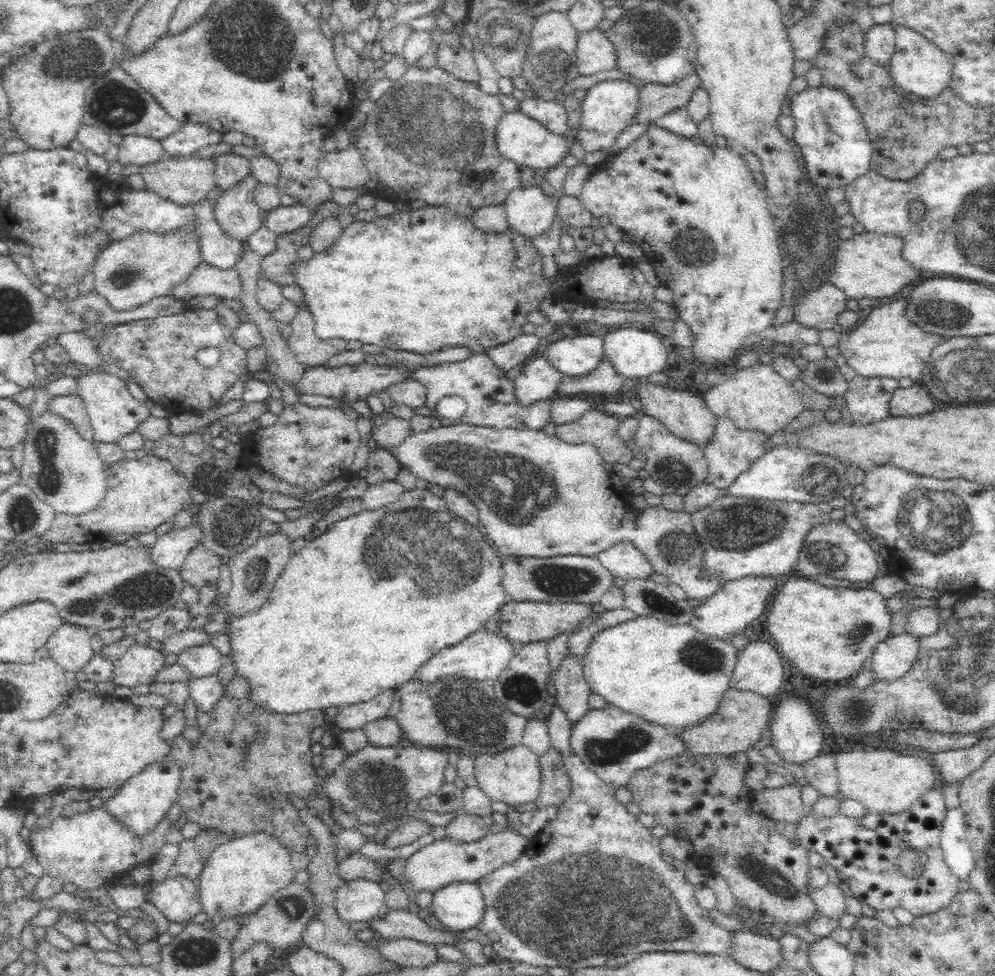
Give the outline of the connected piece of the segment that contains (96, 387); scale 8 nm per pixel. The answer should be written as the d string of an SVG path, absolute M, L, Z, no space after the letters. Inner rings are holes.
M104 366L96 369L82 368L82 374L76 376L75 381L77 395L85 404L90 423L94 427L94 442L115 443L118 437L136 431L138 425L150 416L150 408L128 391L126 379L104 372Z

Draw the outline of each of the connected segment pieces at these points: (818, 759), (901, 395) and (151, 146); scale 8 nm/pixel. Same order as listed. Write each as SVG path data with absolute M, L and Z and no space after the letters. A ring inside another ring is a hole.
M831 751L818 754L803 764L805 774L804 780L818 790L820 795L837 795L838 769Z
M915 383L907 388L898 387L890 399L891 416L920 416L934 412L936 398L924 384Z
M128 135L123 137L116 159L120 166L130 166L130 164L142 166L156 162L165 156L158 140L146 136Z

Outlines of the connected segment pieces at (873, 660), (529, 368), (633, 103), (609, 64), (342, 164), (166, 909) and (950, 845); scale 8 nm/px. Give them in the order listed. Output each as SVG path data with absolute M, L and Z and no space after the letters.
M908 628L891 635L874 647L870 658L870 672L876 683L901 680L914 667L919 652L919 638Z
M539 353L520 368L513 386L515 397L526 407L538 401L549 401L555 397L562 377L563 374Z
M621 79L598 82L587 90L581 103L581 125L578 126L575 140L586 152L606 152L628 126L637 123L640 108L640 92L631 82Z
M599 28L579 34L576 53L580 76L618 68L616 48Z
M350 144L347 149L324 152L318 164L318 172L332 189L354 190L365 187L370 181L370 172L364 164L361 152Z
M182 875L158 882L150 892L149 902L169 921L179 923L194 918L204 908L197 880Z
M958 808L948 809L940 836L943 859L958 880L970 884L970 872L974 870L975 860L966 836L962 812Z

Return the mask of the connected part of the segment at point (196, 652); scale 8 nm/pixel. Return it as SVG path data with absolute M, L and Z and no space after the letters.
M202 644L202 646L184 649L178 654L177 663L188 668L193 678L200 678L218 673L220 668L227 663L227 659L214 646Z

